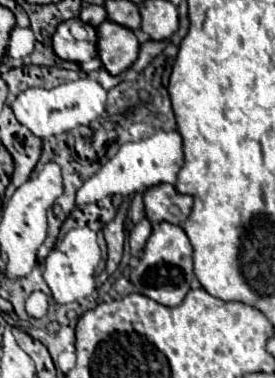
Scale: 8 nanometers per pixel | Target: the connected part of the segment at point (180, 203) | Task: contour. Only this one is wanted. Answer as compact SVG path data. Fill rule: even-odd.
M162 183L150 187L144 193L144 205L146 205L146 217L154 227L160 225L162 221L182 225L192 211L192 197L180 195L172 185Z

